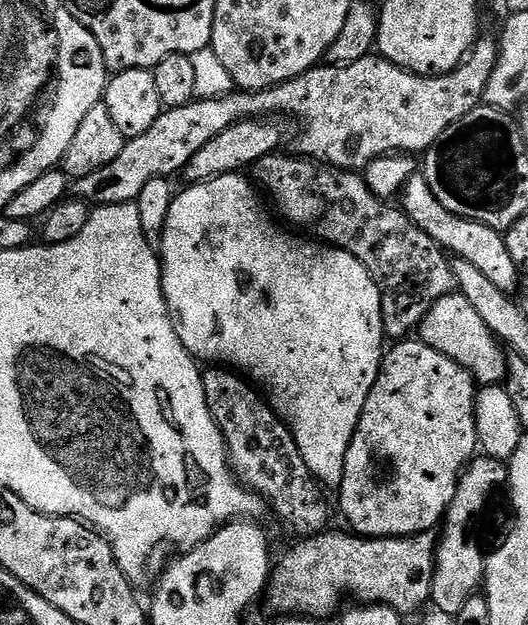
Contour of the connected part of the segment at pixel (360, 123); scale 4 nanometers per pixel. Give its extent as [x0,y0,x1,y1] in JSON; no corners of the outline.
[70,37,500,207]

